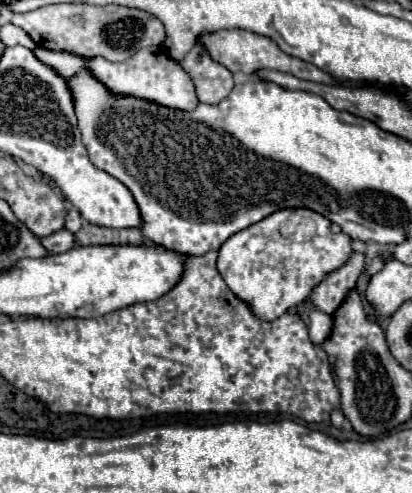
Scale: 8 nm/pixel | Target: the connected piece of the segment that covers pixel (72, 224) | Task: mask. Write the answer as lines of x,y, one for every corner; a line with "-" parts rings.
67,206
67,222
65,222
65,228
71,230
71,232
79,232
83,224
83,218
79,216
79,210
75,206

